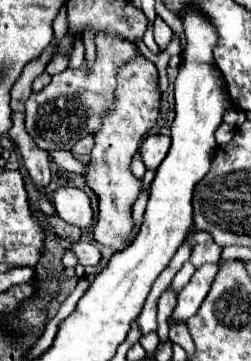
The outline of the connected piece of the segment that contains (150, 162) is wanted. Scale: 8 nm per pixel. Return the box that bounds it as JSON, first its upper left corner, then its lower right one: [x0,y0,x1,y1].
[140,134,170,170]

